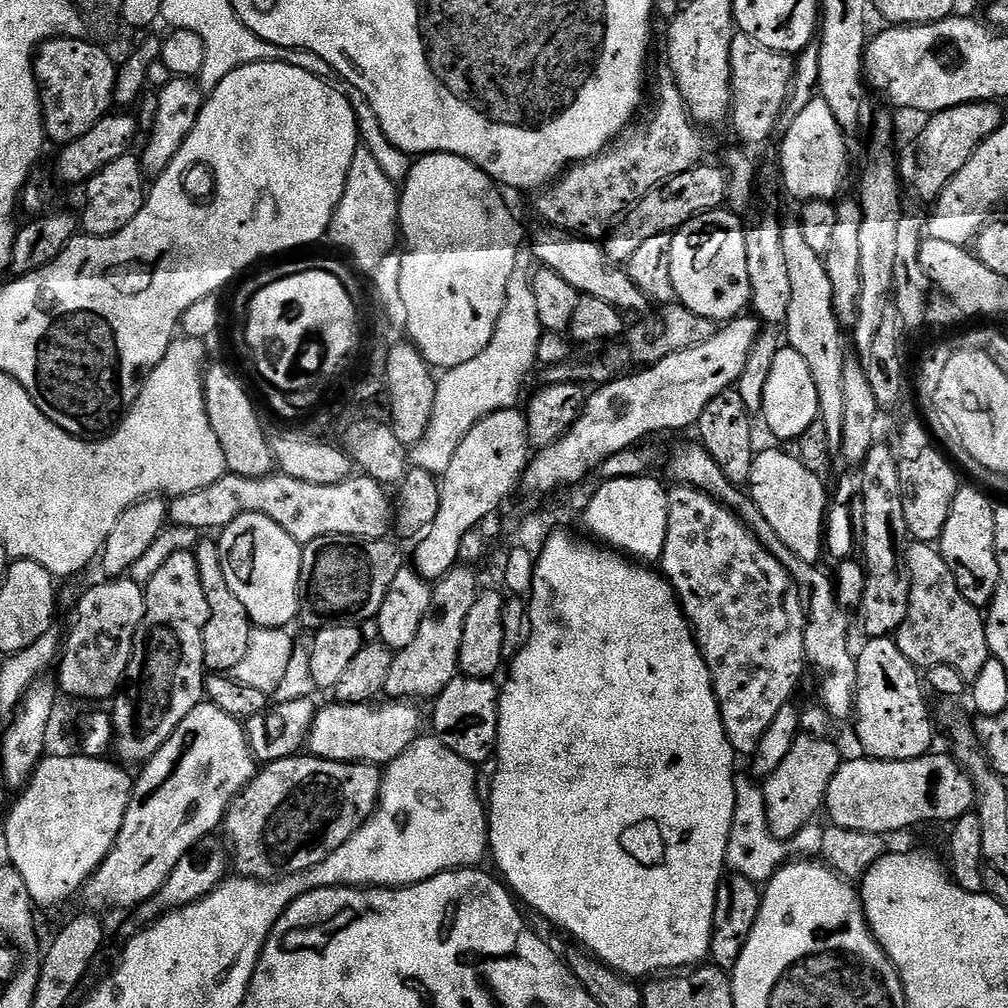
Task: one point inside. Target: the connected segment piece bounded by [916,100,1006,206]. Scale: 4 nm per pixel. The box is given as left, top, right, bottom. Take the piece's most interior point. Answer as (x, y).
(949, 138)

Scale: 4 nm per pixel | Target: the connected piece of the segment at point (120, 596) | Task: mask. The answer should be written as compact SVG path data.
M108 578L105 584L96 584L80 596L76 609L72 612L72 621L68 624L68 633L64 636L64 648L58 652L58 667L55 679L61 693L73 696L76 700L111 701L124 683L124 675L130 666L130 654L134 638L140 629L144 617L144 588L136 585L132 578Z

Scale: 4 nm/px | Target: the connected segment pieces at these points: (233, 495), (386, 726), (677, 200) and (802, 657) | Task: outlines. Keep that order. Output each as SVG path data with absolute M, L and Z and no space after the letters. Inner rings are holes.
M226 474L218 478L218 482L202 486L202 490L171 497L167 501L168 519L180 528L204 532L207 528L223 530L242 514L266 514L266 518L278 522L278 526L282 526L282 530L302 546L314 538L327 536L380 540L389 535L394 518L391 499L385 492L382 484L363 474L353 475L334 486L314 486L283 474L269 474L262 478Z
M385 700L366 704L332 702L329 708L321 707L308 729L306 748L311 755L323 760L341 760L355 764L384 766L419 739L420 716L413 703L405 700Z
M697 166L686 170L686 174L678 174L666 183L655 188L650 194L643 196L637 204L631 205L622 219L607 233L602 247L609 261L616 266L627 265L630 258L654 234L663 232L672 234L686 222L704 212L717 211L728 199L728 174L723 167L704 168Z
M672 486L667 493L666 542L658 564L664 579L676 592L684 616L692 625L696 645L710 670L726 738L737 754L748 758L755 753L762 734L766 734L778 710L793 699L792 695L804 676L808 658L804 637L806 613L798 586L782 564L756 541L756 536L731 508L710 499L697 488Z

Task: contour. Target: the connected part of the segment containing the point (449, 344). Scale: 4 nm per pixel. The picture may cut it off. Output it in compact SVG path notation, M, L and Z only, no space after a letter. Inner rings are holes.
M429 152L427 156L419 157L413 163L412 169L409 170L408 177L402 182L402 191L399 193L400 215L398 217L398 228L402 233L402 244L404 240L405 246L408 247L405 251L403 250L401 255L401 294L402 301L407 307L407 317L409 319L406 332L411 343L415 344L416 349L424 356L426 363L433 369L447 370L470 362L470 358L478 358L478 354L482 354L486 350L486 346L494 334L506 298L506 282L510 282L510 274L514 274L514 262L520 251L522 251L520 224L516 221L515 214L508 209L503 194L505 195L496 181L491 180L478 166L474 166L466 158L446 154L445 152Z

